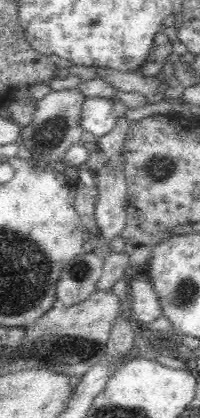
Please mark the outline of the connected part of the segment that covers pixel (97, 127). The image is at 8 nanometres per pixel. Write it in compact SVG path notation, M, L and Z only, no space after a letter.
M86 98L82 104L82 129L90 131L96 138L110 133L118 118L111 98Z

